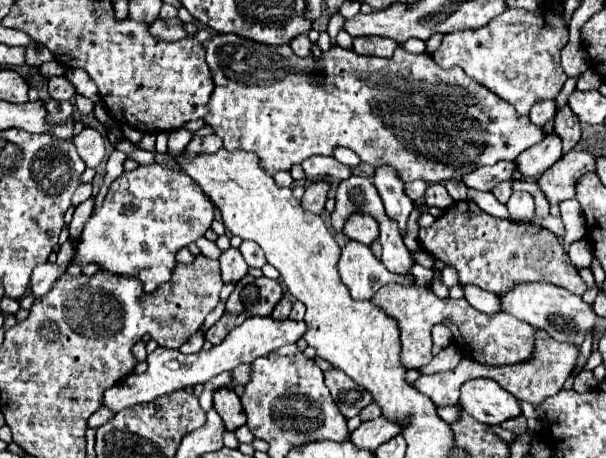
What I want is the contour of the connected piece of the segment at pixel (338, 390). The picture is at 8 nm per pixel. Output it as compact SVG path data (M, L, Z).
M326 371L326 387L330 389L334 403L346 419L356 417L368 403L372 403L372 395L356 385L350 377L346 377L344 371Z

